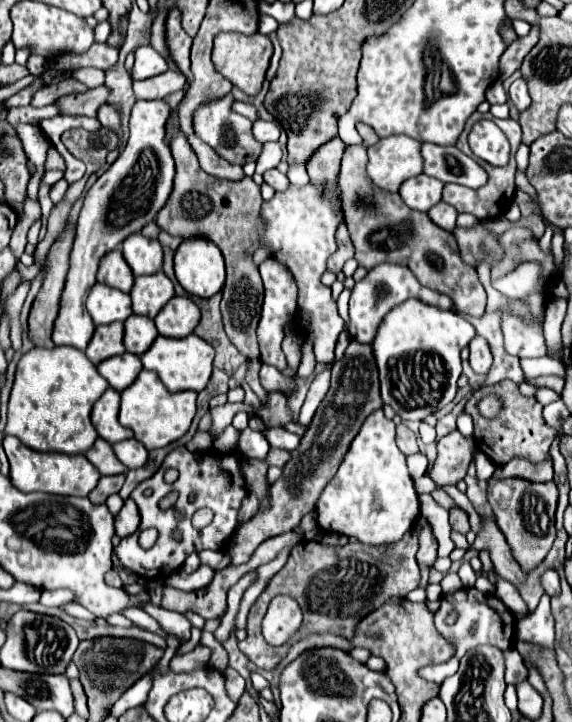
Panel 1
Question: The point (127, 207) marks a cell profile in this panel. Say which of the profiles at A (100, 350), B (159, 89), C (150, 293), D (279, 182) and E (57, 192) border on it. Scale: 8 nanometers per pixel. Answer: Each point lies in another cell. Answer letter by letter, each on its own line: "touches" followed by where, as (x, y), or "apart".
A: touches (91, 337)
B: touches (150, 100)
C: apart
D: apart
E: apart

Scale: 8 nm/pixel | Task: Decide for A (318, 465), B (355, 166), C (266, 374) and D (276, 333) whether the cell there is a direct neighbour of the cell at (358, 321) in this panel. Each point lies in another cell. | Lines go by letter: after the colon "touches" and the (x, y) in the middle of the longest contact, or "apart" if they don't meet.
A: touches (360, 341)
B: touches (416, 278)
C: apart
D: apart

